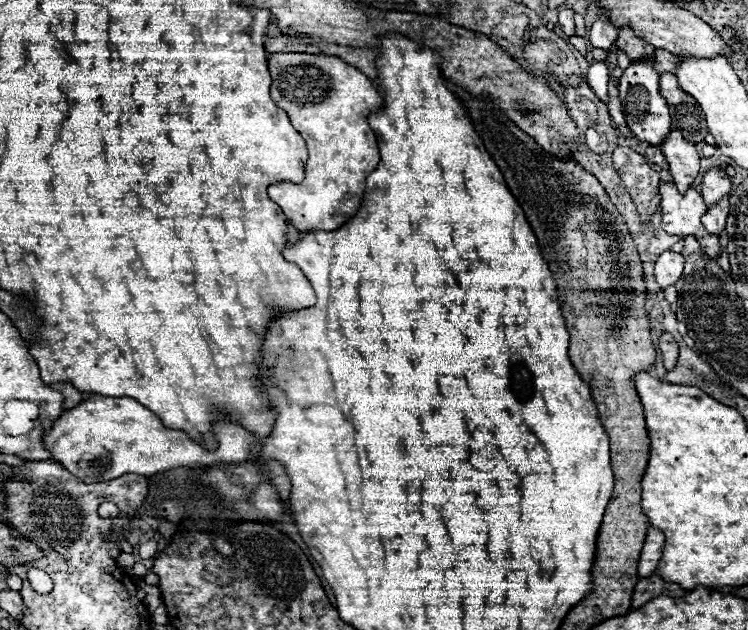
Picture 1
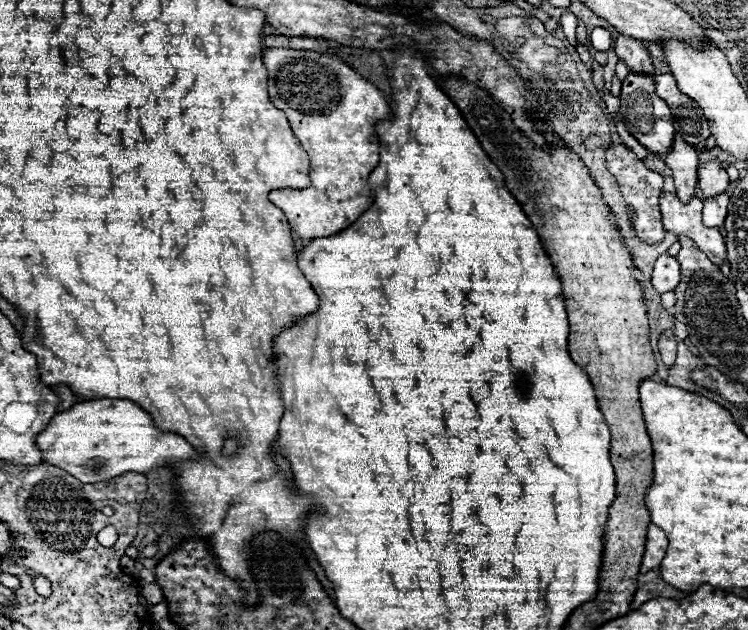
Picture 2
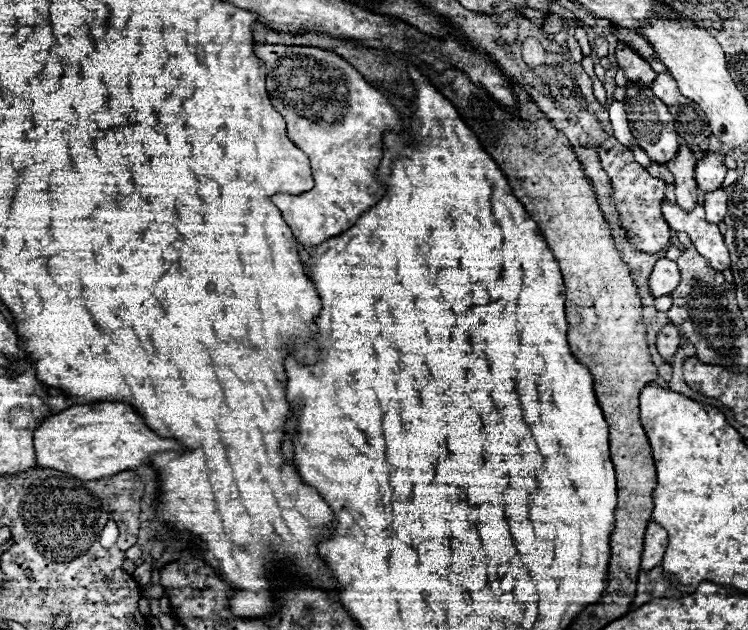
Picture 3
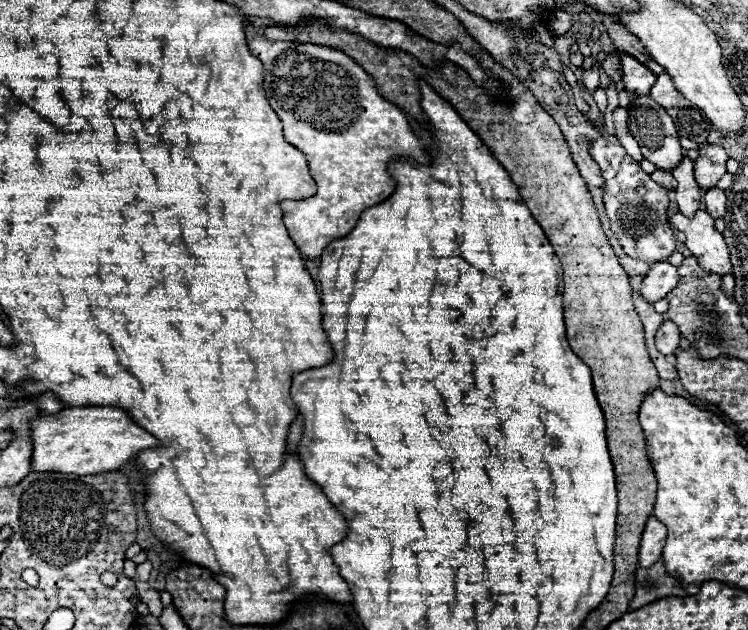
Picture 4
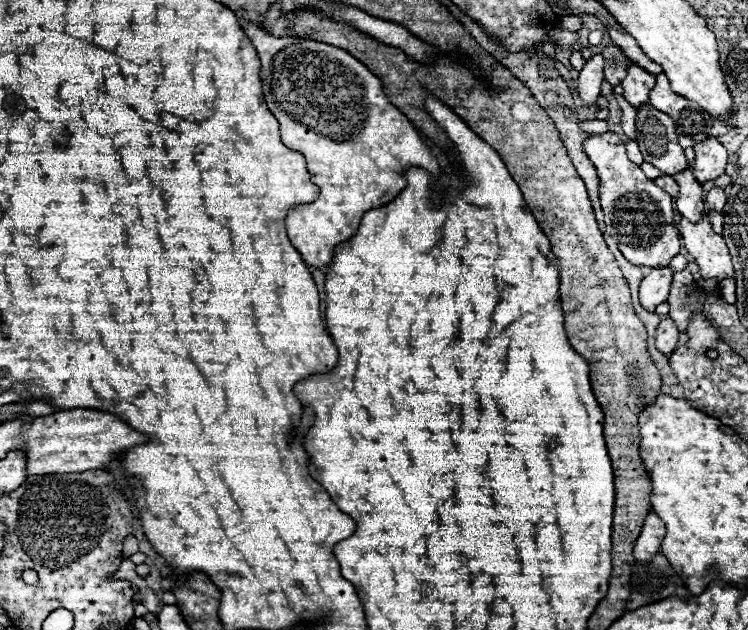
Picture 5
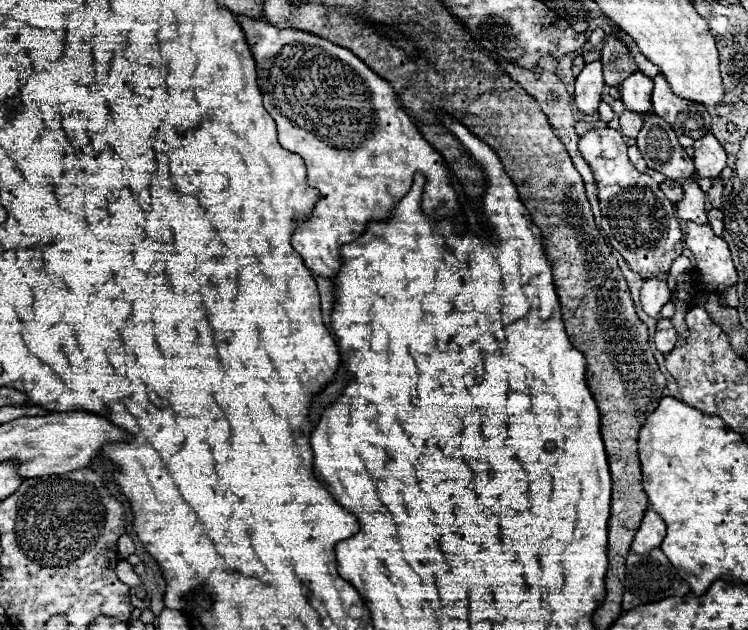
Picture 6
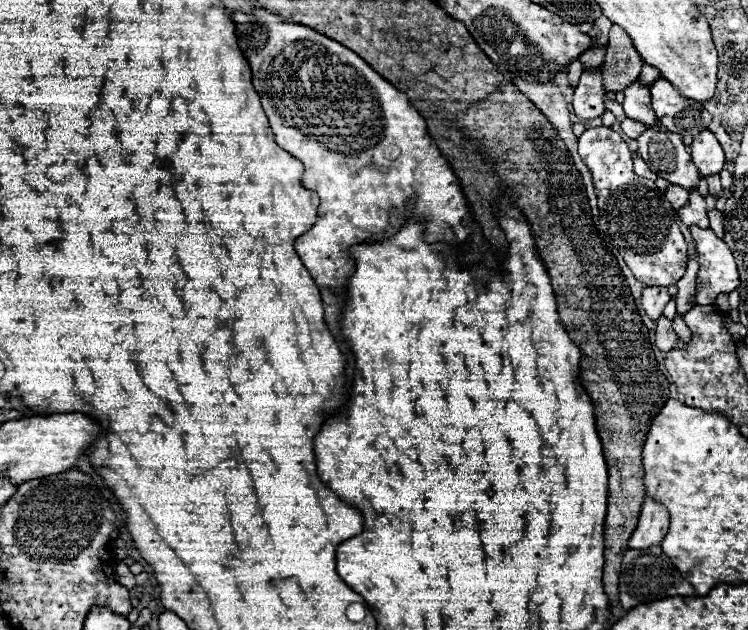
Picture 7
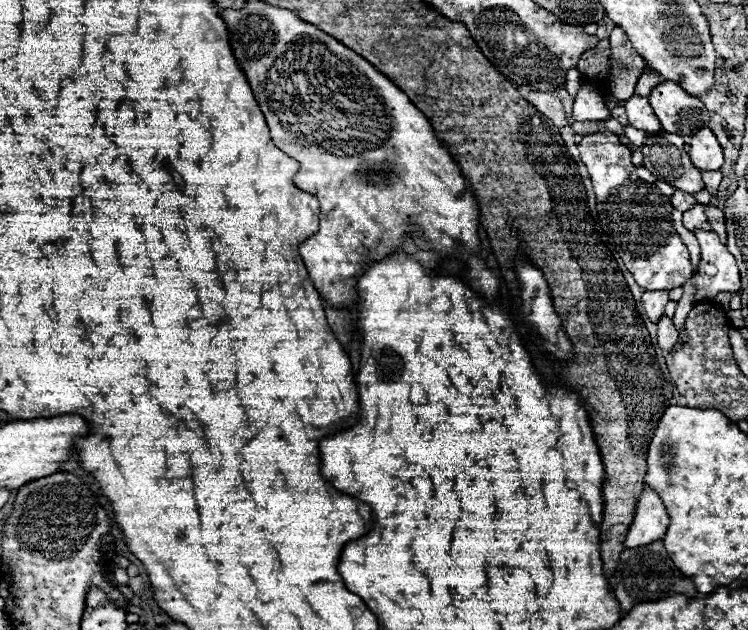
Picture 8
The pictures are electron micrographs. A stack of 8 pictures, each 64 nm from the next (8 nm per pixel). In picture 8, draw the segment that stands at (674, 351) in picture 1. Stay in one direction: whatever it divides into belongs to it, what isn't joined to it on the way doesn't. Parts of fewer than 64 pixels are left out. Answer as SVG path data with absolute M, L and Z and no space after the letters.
M662 316L658 322L658 346L662 350L672 350L678 342L678 330L672 324L672 318Z

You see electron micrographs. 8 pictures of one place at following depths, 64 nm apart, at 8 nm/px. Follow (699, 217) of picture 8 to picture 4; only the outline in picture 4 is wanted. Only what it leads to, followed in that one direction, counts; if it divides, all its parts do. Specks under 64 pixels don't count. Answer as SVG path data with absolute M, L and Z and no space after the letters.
M682 158L680 166L672 170L672 176L678 180L676 188L676 204L678 210L684 216L694 216L700 210L700 198L702 198L702 188L694 180L694 162L690 158Z

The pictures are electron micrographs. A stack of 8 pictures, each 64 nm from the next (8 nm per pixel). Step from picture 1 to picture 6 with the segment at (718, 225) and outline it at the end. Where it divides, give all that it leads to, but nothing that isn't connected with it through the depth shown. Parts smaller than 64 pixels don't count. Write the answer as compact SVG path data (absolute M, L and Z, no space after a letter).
M720 178L712 180L712 188L708 190L708 198L710 198L714 208L720 206L720 198L722 198L722 182L720 182Z

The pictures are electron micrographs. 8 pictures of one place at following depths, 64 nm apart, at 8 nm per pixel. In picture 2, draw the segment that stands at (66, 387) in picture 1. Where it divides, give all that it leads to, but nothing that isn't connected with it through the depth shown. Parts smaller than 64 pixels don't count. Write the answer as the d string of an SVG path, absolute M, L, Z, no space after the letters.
M58 386L58 396L60 396L58 412L64 412L64 410L72 408L72 406L78 402L78 396L74 396L66 386Z

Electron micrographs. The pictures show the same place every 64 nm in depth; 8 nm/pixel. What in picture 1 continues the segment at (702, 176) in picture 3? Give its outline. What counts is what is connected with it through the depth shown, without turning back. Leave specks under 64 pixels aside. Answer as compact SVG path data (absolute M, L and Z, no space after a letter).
M712 166L710 170L704 172L702 178L702 198L708 206L716 204L722 196L726 196L732 190L732 182L730 176L720 168L720 166Z

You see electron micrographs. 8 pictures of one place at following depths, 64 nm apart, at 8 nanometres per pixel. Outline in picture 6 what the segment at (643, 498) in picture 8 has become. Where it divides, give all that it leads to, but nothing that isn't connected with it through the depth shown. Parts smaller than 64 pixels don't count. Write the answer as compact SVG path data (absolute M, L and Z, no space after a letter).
M648 504L642 524L632 540L632 552L636 554L648 554L652 548L658 548L666 536L666 522L660 514Z

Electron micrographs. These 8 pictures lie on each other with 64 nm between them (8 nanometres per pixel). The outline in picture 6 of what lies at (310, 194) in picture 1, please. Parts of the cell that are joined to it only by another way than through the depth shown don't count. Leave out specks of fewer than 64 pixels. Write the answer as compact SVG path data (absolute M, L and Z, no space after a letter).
M236 16L236 20L240 22L244 38L256 60L258 86L264 96L264 108L274 118L274 124L278 128L278 142L288 152L296 152L298 156L302 156L308 168L308 184L320 190L320 200L310 220L300 222L292 236L294 250L302 256L304 264L314 276L332 280L342 268L340 248L360 238L368 222L388 220L388 214L410 192L414 182L412 178L418 172L426 178L420 204L422 212L426 212L434 220L448 218L454 224L458 222L458 218L462 216L462 208L452 186L450 172L442 164L442 156L436 152L436 148L424 140L420 128L416 126L416 120L400 106L394 88L388 82L380 80L380 76L376 76L376 72L372 72L352 52L330 40L296 28L276 28L264 16Z

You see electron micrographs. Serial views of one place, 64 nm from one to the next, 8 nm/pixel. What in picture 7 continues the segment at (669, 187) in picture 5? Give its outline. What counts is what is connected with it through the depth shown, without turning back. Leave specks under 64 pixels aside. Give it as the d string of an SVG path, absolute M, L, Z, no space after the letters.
M670 184L668 190L666 190L666 198L668 198L668 202L674 206L674 210L680 210L680 208L684 208L684 206L688 204L690 192L684 190L684 188L680 188L680 186Z

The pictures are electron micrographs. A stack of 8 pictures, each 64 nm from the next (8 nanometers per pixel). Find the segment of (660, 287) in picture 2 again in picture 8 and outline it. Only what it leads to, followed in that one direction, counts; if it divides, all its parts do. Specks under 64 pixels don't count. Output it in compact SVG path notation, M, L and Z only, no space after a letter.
M644 292L642 304L652 322L658 322L664 316L664 308L668 304L668 292Z

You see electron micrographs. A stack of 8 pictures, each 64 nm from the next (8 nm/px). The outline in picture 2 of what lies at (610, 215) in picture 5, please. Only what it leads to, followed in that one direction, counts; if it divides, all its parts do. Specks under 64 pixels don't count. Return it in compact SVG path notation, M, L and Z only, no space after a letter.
M610 144L610 148L606 150L606 166L608 166L610 174L616 178L620 192L630 208L630 222L632 222L632 228L636 230L636 236L646 244L660 244L666 236L664 226L662 226L660 208L658 208L658 198L662 194L664 178L656 172L650 172L644 166L644 162L638 160L636 154L630 148L626 148L624 144Z

